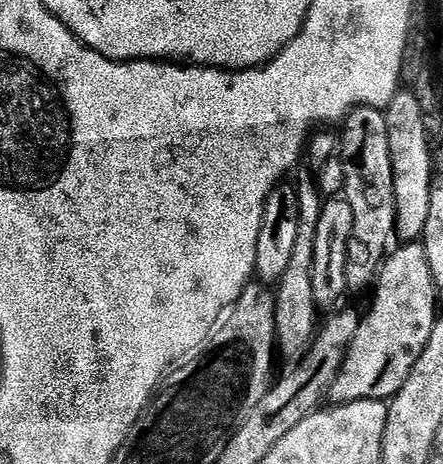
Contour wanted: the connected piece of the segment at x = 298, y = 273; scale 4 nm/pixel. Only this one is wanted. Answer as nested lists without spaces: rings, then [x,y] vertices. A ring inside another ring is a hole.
[[[300,168],[295,175],[298,193],[297,240],[292,260],[285,269],[285,275],[277,285],[277,303],[273,305],[275,316],[276,346],[283,356],[300,361],[305,358],[319,327],[319,310],[313,301],[312,265],[313,246],[316,244],[317,224],[323,211],[323,197],[319,193],[316,176],[308,168]]]

